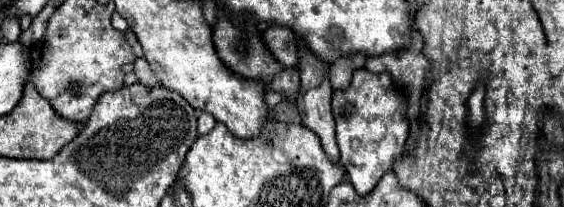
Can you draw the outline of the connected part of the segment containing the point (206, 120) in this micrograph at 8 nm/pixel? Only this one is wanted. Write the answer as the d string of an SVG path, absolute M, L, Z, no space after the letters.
M200 111L200 115L198 115L198 131L200 131L200 135L210 133L214 129L214 125L216 125L216 119L210 113Z

